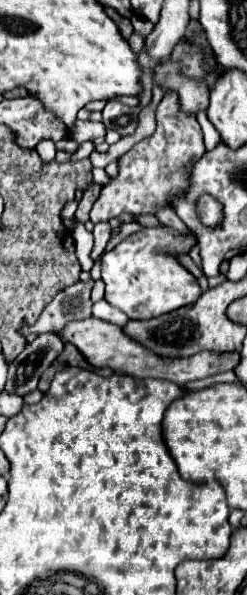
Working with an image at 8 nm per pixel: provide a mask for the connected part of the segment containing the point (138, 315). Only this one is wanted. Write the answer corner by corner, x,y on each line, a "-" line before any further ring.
165,224
123,238
113,250
103,254
105,300
131,320
149,320
193,304
201,296
201,288
197,278
179,262
179,256
189,254
193,246
197,246
197,234
193,234
193,230
181,234

